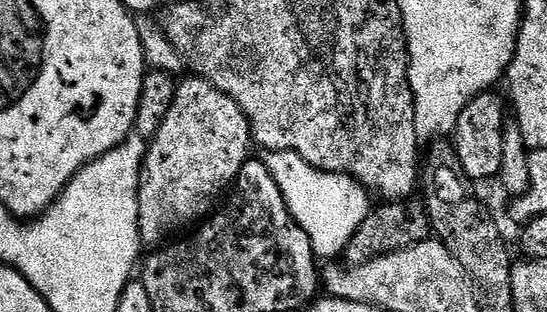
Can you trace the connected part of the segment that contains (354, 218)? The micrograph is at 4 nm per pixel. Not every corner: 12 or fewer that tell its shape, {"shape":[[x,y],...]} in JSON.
{"shape":[[293,150],[259,160],[307,232],[314,255],[340,259],[367,220],[369,191],[309,170]]}

